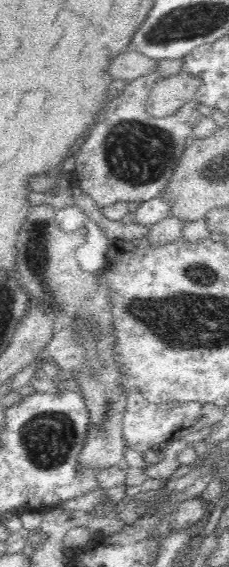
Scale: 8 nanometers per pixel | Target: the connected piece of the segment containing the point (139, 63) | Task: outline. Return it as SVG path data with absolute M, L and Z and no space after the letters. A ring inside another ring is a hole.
M129 47L121 54L117 54L115 59L109 61L109 73L113 80L123 80L124 82L138 79L161 70L162 62L151 59L141 52Z

